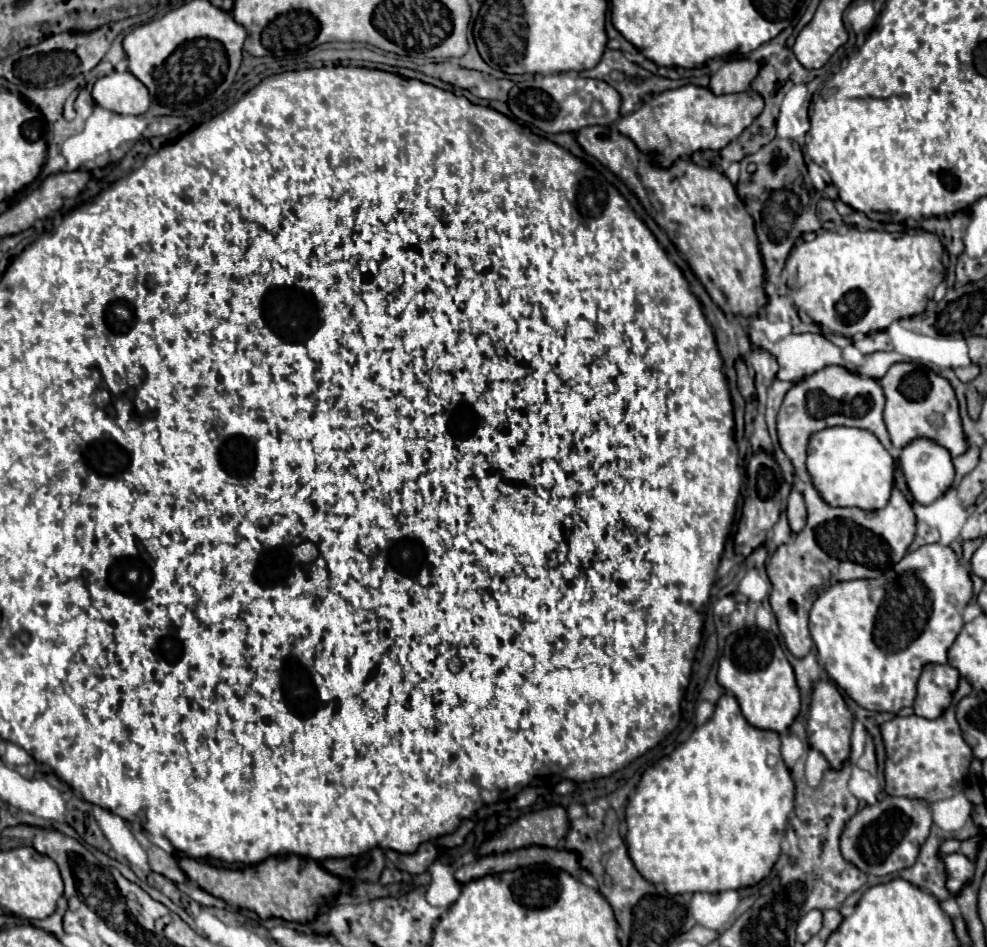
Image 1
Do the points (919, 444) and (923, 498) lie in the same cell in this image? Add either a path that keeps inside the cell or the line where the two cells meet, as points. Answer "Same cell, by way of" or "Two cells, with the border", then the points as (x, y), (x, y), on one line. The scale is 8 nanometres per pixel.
Same cell, by way of (913, 469)

